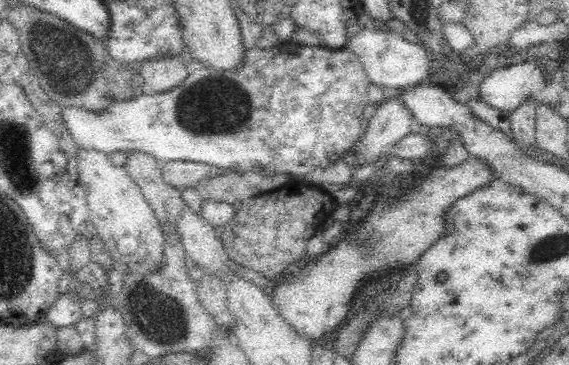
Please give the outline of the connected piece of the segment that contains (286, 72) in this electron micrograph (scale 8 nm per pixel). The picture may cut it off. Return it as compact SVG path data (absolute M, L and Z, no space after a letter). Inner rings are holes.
M292 42L281 44L279 48L260 49L254 47L247 49L242 55L242 61L234 69L210 69L202 68L192 70L189 76L182 82L181 86L175 87L164 93L142 93L132 97L130 100L116 101L110 104L99 114L78 108L78 106L61 107L61 123L66 121L65 126L71 133L77 145L84 149L94 149L104 153L113 151L140 151L154 157L158 164L168 161L196 161L196 163L208 164L214 167L224 167L224 169L234 169L238 173L250 171L262 172L263 175L273 176L276 174L290 177L291 181L295 178L306 175L318 168L325 168L342 162L342 159L352 151L356 141L364 133L364 107L369 104L371 81L368 79L366 70L363 68L360 58L352 50L342 48L327 48L321 46L308 46Z

